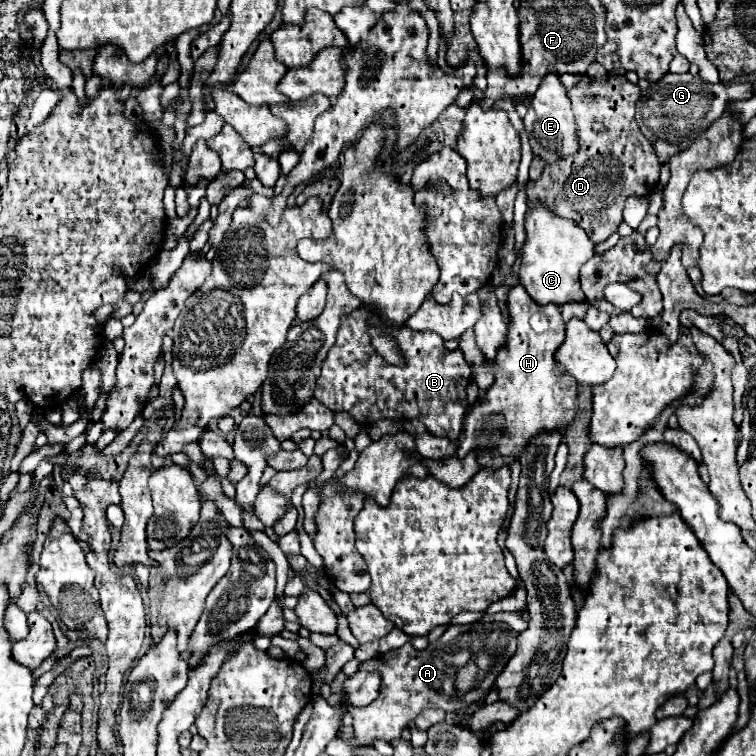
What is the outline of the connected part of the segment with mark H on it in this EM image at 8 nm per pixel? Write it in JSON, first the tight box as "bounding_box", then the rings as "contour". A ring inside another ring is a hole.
{"bounding_box":[458,286,578,466],"contour":[[[514,286],[506,296],[506,310],[510,314],[508,324],[508,336],[506,342],[498,348],[496,354],[496,382],[486,392],[486,398],[482,398],[476,406],[470,408],[464,430],[458,446],[458,456],[476,450],[478,460],[482,466],[500,466],[510,464],[512,458],[520,458],[520,452],[524,450],[524,444],[536,434],[540,434],[544,428],[566,428],[578,410],[578,398],[576,398],[576,380],[564,372],[554,360],[554,354],[558,346],[564,342],[564,320],[560,314],[560,308],[556,304],[540,306],[536,304],[528,292],[524,292],[524,286]]]}

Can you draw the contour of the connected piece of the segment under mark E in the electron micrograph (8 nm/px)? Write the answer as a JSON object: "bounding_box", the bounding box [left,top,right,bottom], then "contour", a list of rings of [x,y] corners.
{"bounding_box":[524,70,578,164],"contour":[[[550,70],[544,76],[538,92],[530,100],[528,114],[524,118],[524,126],[526,126],[526,132],[530,136],[532,152],[536,156],[540,156],[546,164],[552,164],[564,156],[576,154],[578,144],[576,144],[576,124],[574,124],[572,104],[570,104],[566,88],[560,82],[560,74],[556,70]]]}

